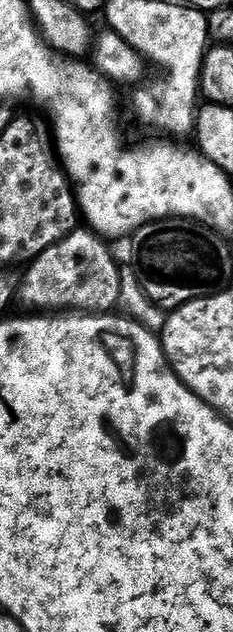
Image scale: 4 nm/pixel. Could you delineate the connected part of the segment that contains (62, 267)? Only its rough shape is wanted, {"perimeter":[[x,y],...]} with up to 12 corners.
{"perimeter":[[80,227],[36,256],[18,285],[34,311],[108,315],[120,265]]}

